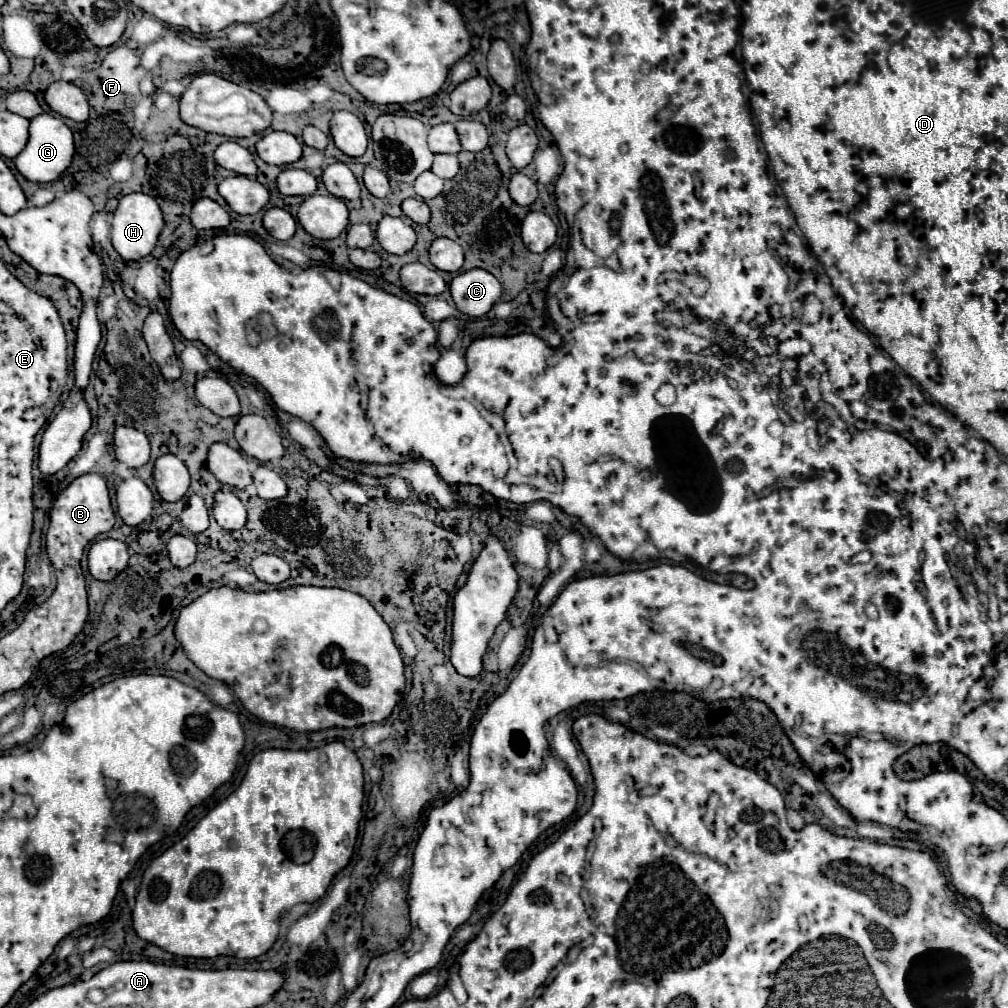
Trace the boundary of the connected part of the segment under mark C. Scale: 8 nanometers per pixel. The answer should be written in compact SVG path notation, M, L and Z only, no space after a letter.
M471 269L459 273L451 281L449 291L461 313L471 317L481 317L499 301L501 283L489 271Z

